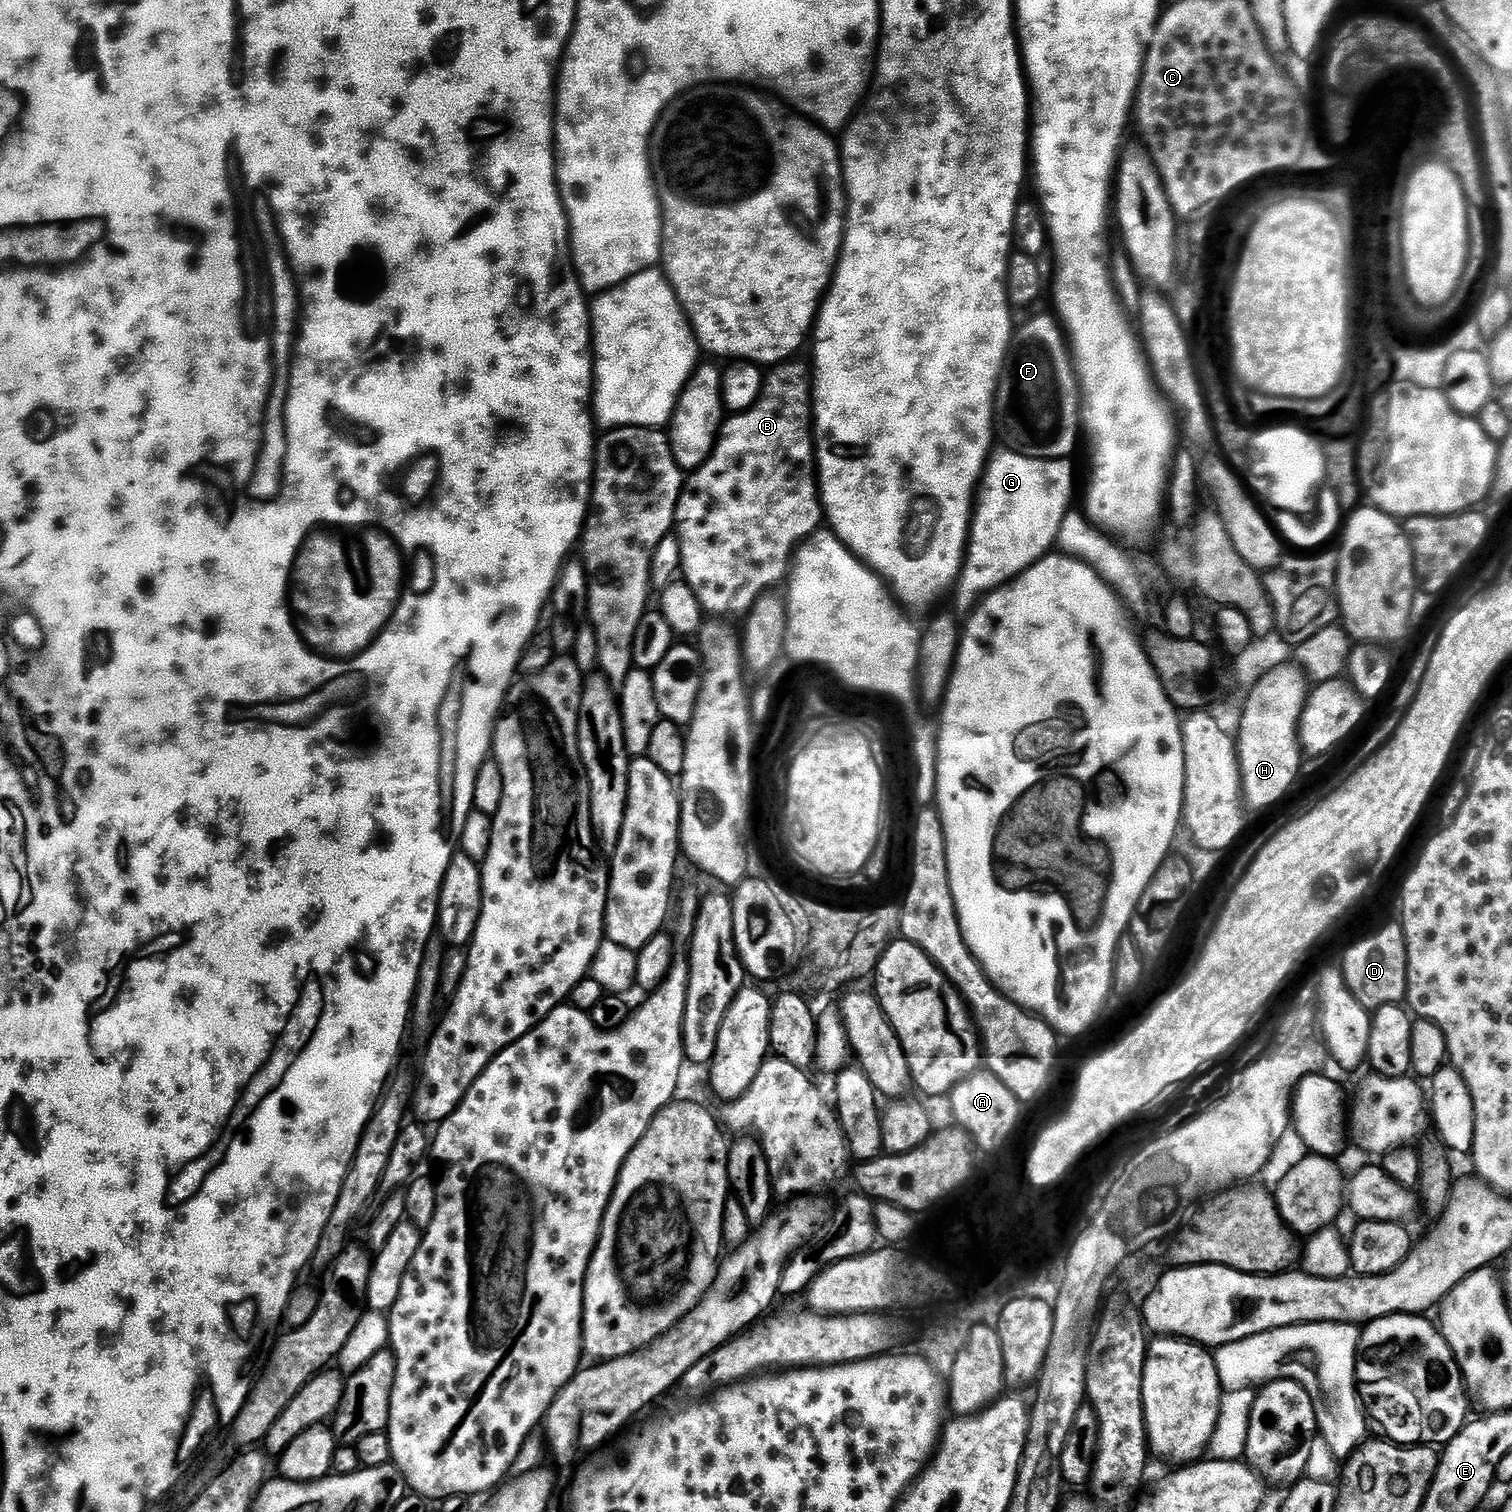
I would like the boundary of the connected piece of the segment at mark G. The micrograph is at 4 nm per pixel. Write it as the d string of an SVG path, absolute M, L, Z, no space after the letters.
M1003 451L991 453L978 485L978 499L971 514L964 565L954 585L956 604L963 610L971 609L977 598L983 597L1001 582L1025 572L1045 555L1051 549L1048 547L1057 543L1063 516L1070 511L1068 503L1072 500L1072 468L1067 459L1043 460L1037 456L1023 456L1021 452Z

